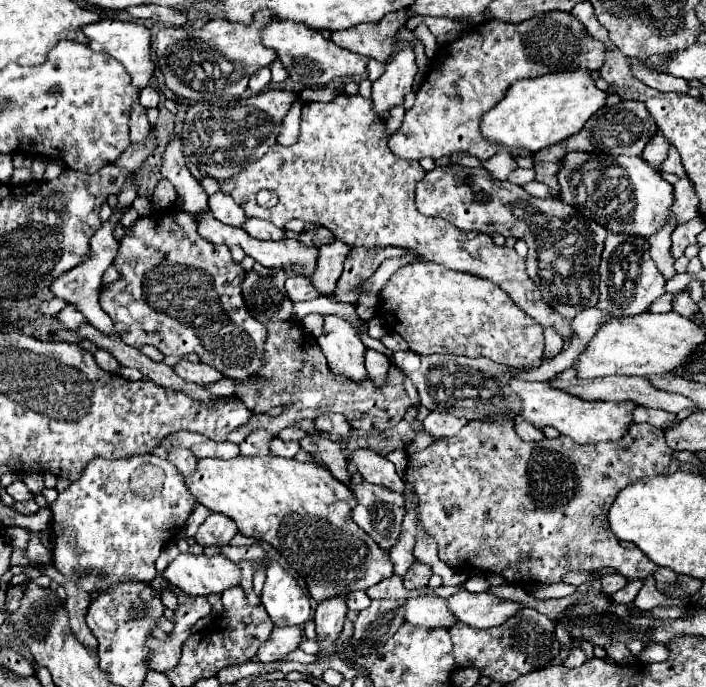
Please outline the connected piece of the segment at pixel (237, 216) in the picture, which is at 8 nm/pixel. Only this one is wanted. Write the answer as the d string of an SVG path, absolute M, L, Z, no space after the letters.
M214 193L214 195L210 195L208 207L210 207L214 219L218 219L220 223L226 223L226 225L232 225L232 227L242 227L246 223L246 213L226 193Z

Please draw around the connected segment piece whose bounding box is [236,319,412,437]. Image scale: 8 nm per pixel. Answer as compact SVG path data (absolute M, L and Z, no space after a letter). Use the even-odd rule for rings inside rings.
M294 319L290 321L276 321L268 325L268 339L266 339L266 351L264 361L266 365L262 371L246 381L238 381L238 393L236 397L254 411L254 415L264 415L268 409L282 405L284 411L280 417L264 419L262 427L270 435L278 435L278 431L286 429L288 425L300 421L300 419L316 419L324 413L340 413L346 417L348 425L358 431L384 431L388 427L398 425L404 419L406 409L412 405L410 397L404 391L404 373L396 367L390 367L388 381L382 389L376 389L370 379L364 383L350 383L348 379L342 379L328 371L326 357L322 355L316 339ZM262 377L266 383L250 383L252 379ZM262 411L262 413L256 413Z

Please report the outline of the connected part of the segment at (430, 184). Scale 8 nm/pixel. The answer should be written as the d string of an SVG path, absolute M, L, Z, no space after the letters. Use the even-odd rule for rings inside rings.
M446 165L436 167L434 171L426 173L426 177L416 185L416 209L422 215L428 217L442 217L450 221L460 231L480 231L486 235L500 233L504 237L524 239L530 247L530 267L528 275L536 283L536 287L542 291L542 297L566 319L574 319L576 313L580 313L586 307L594 307L598 301L598 265L600 255L604 249L604 241L608 237L608 231L598 225L592 219L582 217L574 207L560 201L558 197L550 199L538 199L528 195L522 187L512 185L508 181L496 181L486 169L468 169L462 165Z

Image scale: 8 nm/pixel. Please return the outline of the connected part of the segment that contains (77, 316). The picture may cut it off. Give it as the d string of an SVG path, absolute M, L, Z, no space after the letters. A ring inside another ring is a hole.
M68 305L64 311L60 311L58 315L56 315L60 321L64 321L64 325L68 325L70 329L78 329L80 325L86 325L88 321L84 319L84 315L80 313L80 311L76 311L76 305L72 307L72 305Z

